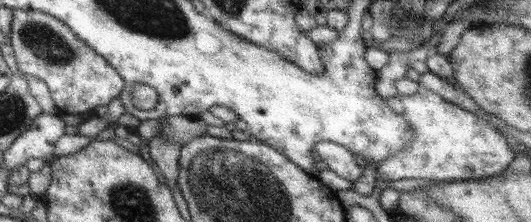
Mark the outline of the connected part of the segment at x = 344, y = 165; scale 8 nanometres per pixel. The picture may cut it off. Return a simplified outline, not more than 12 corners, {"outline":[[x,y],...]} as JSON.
{"outline":[[318,142],[314,152],[335,174],[355,182],[363,168],[336,142]]}

